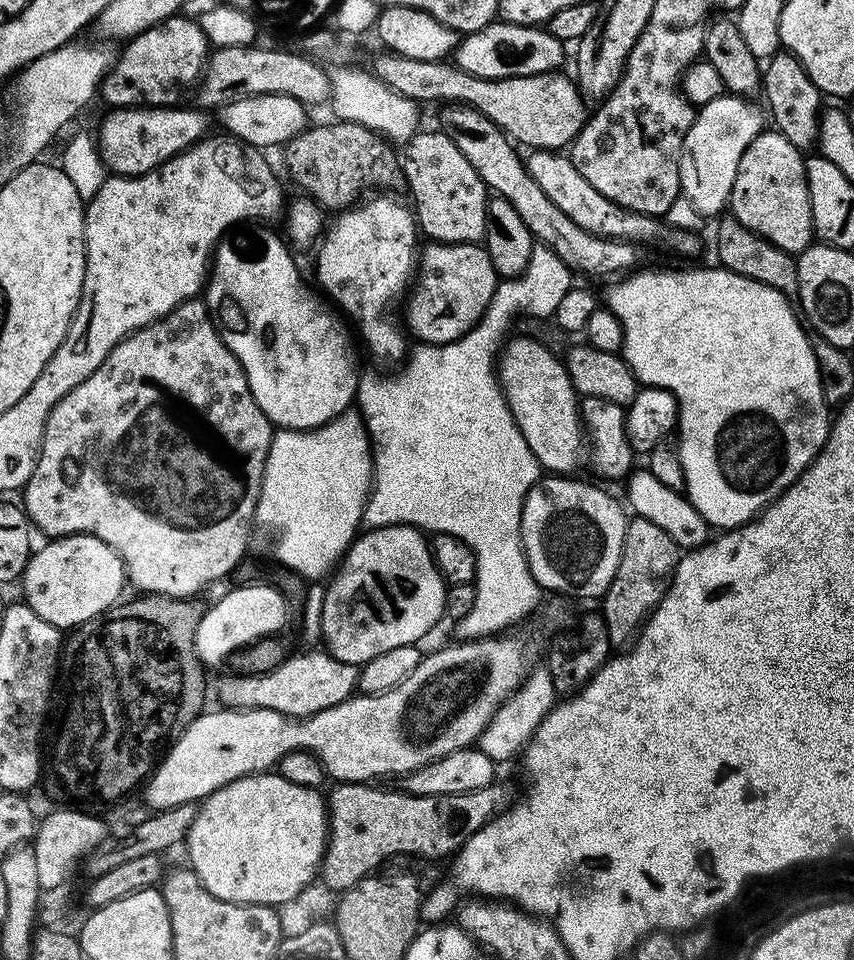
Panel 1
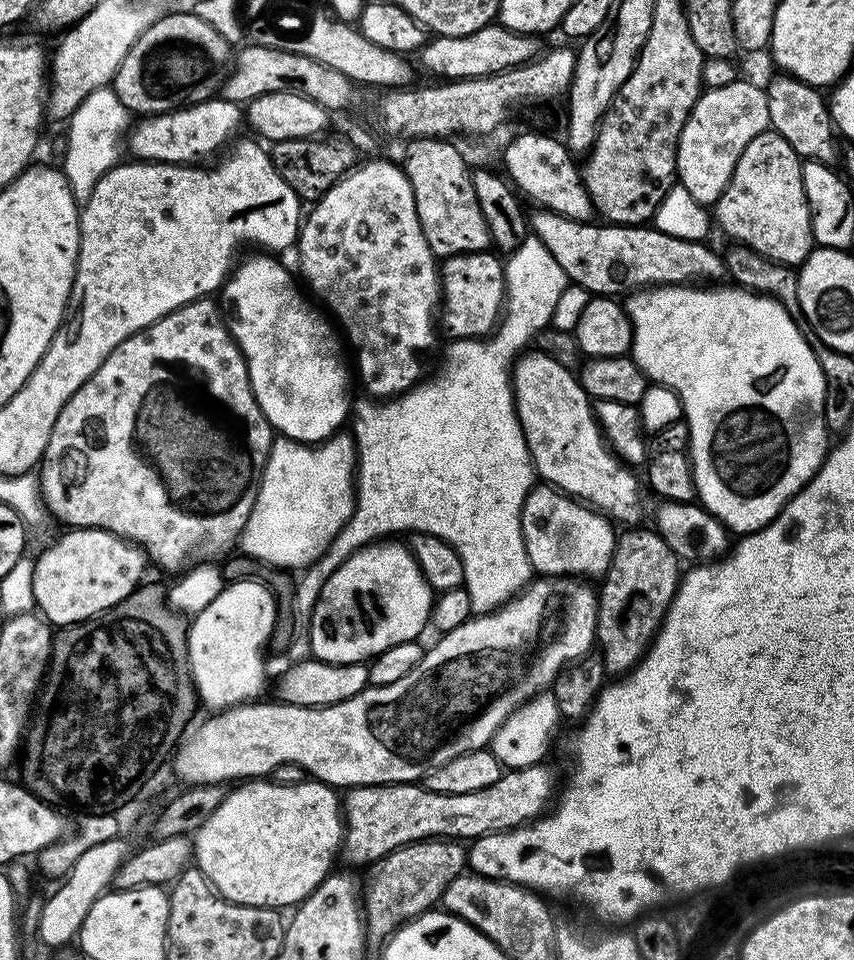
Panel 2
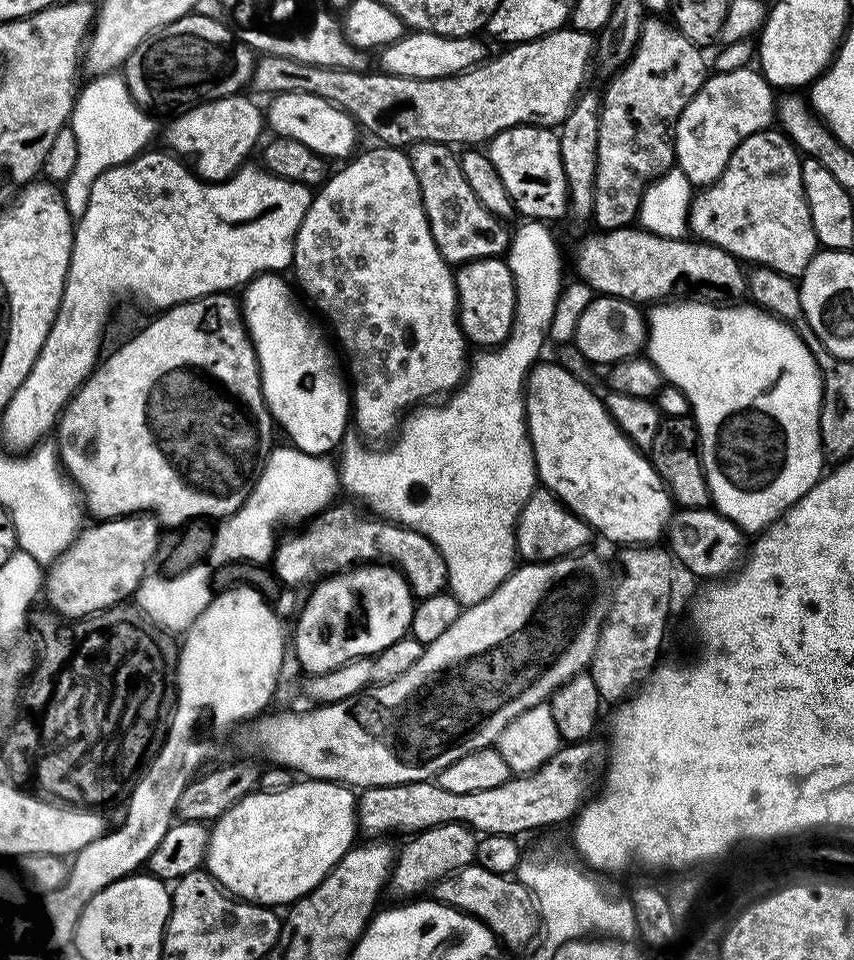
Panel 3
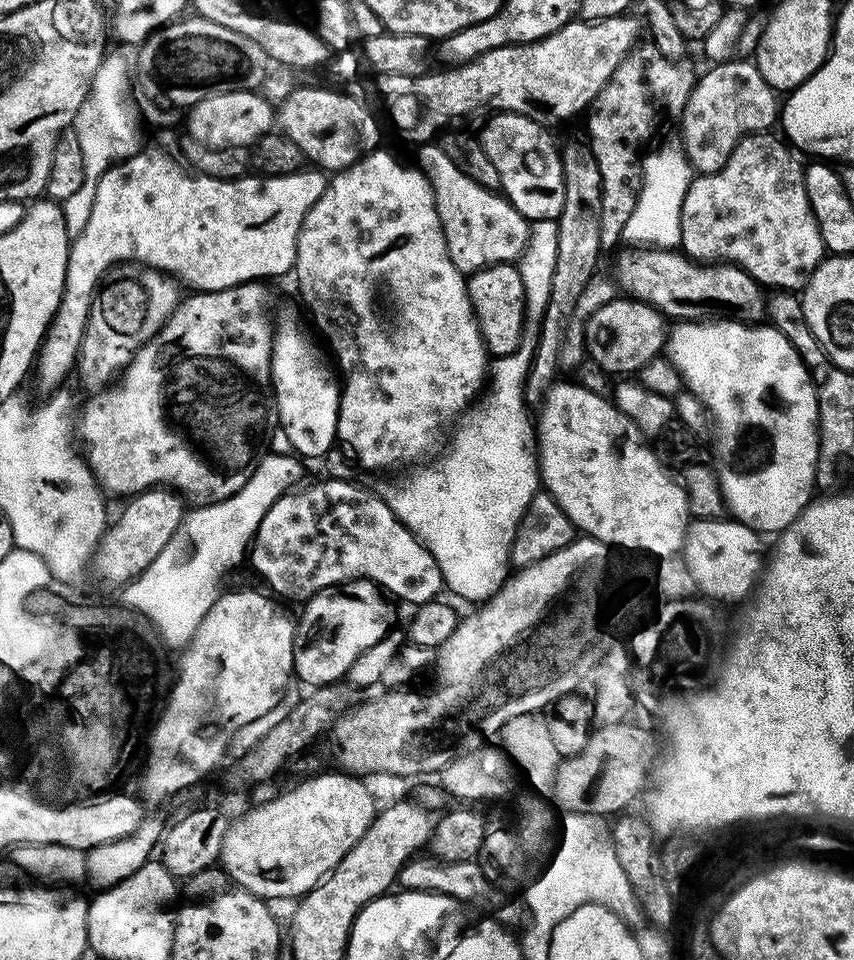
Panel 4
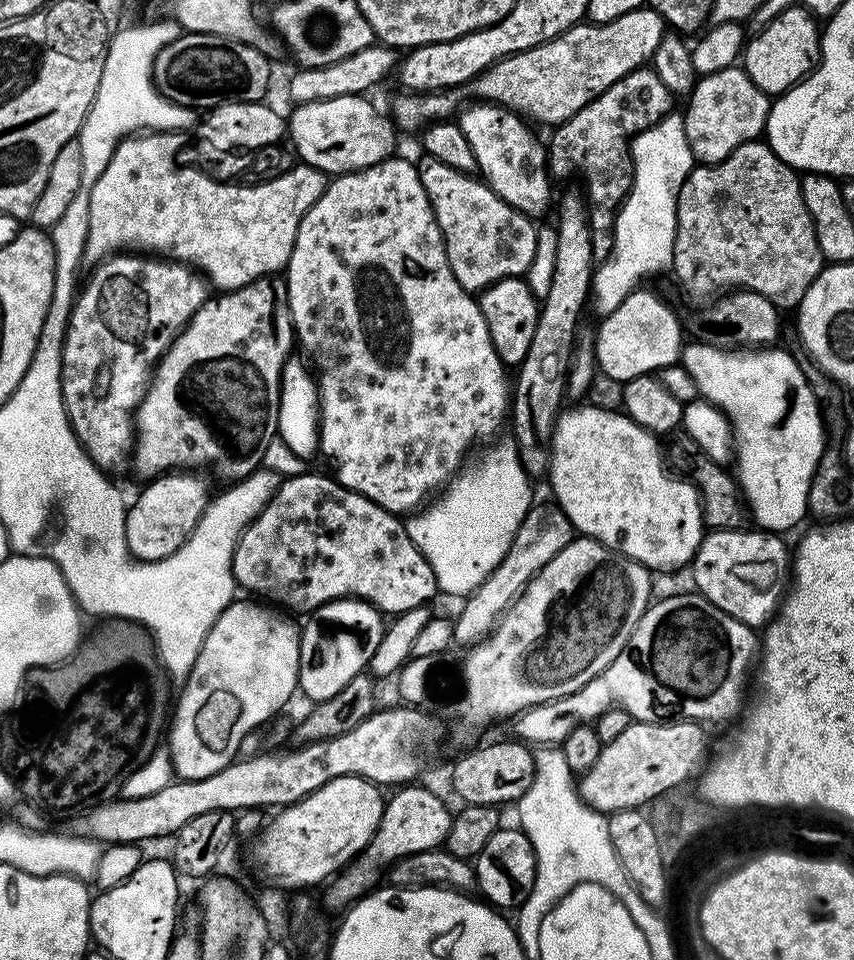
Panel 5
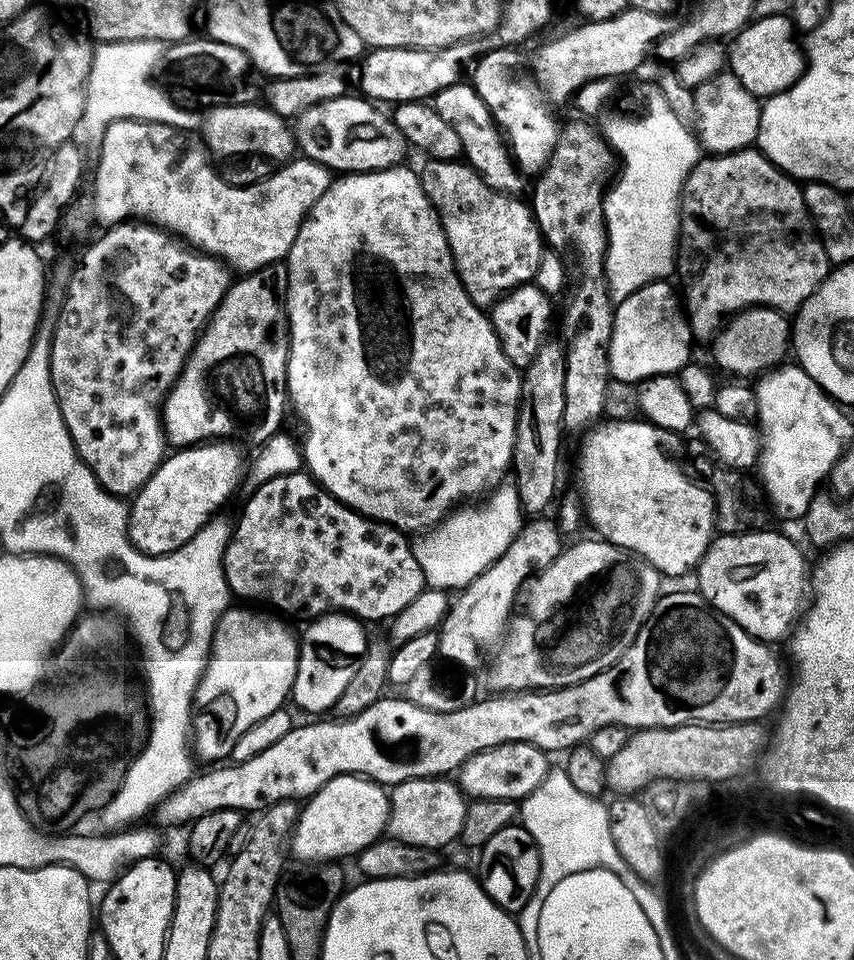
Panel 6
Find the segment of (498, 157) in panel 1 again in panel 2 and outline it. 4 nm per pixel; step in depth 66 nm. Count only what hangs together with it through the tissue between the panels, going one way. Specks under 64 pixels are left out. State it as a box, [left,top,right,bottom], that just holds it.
[530,208,725,297]

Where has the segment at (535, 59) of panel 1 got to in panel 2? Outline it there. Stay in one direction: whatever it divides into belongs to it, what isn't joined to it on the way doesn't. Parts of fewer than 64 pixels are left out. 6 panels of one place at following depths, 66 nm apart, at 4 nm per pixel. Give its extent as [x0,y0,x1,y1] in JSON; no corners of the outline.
[419,22,542,80]

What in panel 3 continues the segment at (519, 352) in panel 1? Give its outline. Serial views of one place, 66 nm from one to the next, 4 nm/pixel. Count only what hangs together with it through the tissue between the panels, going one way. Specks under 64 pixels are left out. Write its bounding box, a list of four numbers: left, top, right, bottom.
[524,362,674,546]

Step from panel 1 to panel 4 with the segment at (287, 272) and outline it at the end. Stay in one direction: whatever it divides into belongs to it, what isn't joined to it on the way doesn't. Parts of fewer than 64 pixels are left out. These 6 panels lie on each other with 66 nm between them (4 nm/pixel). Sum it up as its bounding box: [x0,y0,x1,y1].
[272,308,341,457]

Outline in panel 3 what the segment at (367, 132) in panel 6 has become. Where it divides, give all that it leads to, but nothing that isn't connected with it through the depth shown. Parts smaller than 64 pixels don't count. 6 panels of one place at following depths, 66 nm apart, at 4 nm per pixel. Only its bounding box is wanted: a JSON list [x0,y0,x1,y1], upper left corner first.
[266,92,358,161]

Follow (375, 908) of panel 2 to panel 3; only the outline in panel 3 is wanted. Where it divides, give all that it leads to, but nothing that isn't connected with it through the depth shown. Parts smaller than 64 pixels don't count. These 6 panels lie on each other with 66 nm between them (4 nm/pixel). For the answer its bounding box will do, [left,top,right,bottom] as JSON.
[390,824,477,898]

